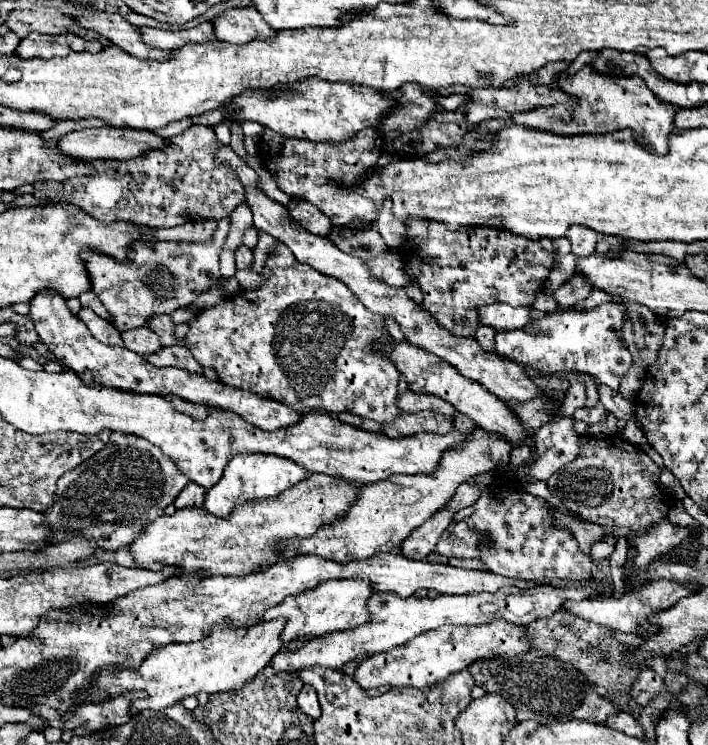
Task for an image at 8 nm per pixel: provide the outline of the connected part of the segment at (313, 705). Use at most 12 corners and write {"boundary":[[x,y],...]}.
{"boundary":[[310,685],[298,693],[298,705],[306,715],[320,717],[318,695]]}

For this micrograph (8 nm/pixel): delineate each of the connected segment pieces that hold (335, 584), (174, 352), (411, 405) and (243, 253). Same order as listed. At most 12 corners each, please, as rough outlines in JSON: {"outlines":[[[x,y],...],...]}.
{"outlines":[[[362,579],[322,581],[268,607],[282,643],[368,621]],[[164,347],[148,357],[156,367],[202,371],[188,347]],[[406,391],[398,407],[406,413],[428,409],[456,417],[456,409],[436,395]],[[246,245],[236,249],[236,267],[252,265],[252,249]]]}

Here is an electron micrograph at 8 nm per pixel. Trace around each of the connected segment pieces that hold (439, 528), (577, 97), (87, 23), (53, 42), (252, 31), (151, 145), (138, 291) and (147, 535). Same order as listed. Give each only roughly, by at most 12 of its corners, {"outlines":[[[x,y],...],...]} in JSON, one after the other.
{"outlines":[[[436,511],[400,547],[406,559],[424,561],[456,511]],[[588,63],[556,77],[572,105],[508,123],[564,137],[630,127],[666,153],[676,109],[640,77]],[[84,9],[80,27],[96,31],[138,59],[170,57],[142,43],[118,13]],[[76,33],[28,35],[20,41],[20,57],[54,55],[72,51],[102,51],[98,41]],[[252,5],[226,9],[212,23],[232,45],[274,37]],[[82,129],[58,139],[86,159],[134,159],[168,139],[146,129]],[[230,229],[144,241],[116,261],[82,251],[116,329],[190,305],[220,277]],[[310,475],[228,517],[176,509],[128,545],[136,567],[234,575],[342,517],[356,487]]]}

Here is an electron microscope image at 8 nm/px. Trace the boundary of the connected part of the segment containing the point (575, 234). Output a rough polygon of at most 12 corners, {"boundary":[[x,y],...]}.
{"boundary":[[570,225],[566,237],[578,257],[592,255],[598,233]]}

